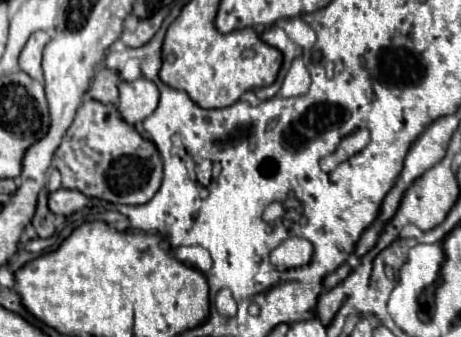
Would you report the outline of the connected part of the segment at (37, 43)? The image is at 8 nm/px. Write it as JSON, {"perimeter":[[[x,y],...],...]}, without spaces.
{"perimeter":[[[35,32],[29,36],[25,48],[19,54],[19,66],[23,72],[27,72],[31,78],[35,80],[43,80],[43,72],[41,72],[41,52],[45,48],[45,44],[49,42],[49,34],[47,32]]]}

